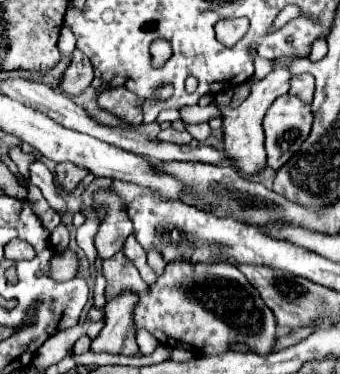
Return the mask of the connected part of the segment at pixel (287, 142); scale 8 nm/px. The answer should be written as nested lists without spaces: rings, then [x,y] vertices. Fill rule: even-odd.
[[[290,94],[278,97],[264,117],[268,167],[278,171],[300,151],[300,145],[310,135],[314,116],[310,104]]]

